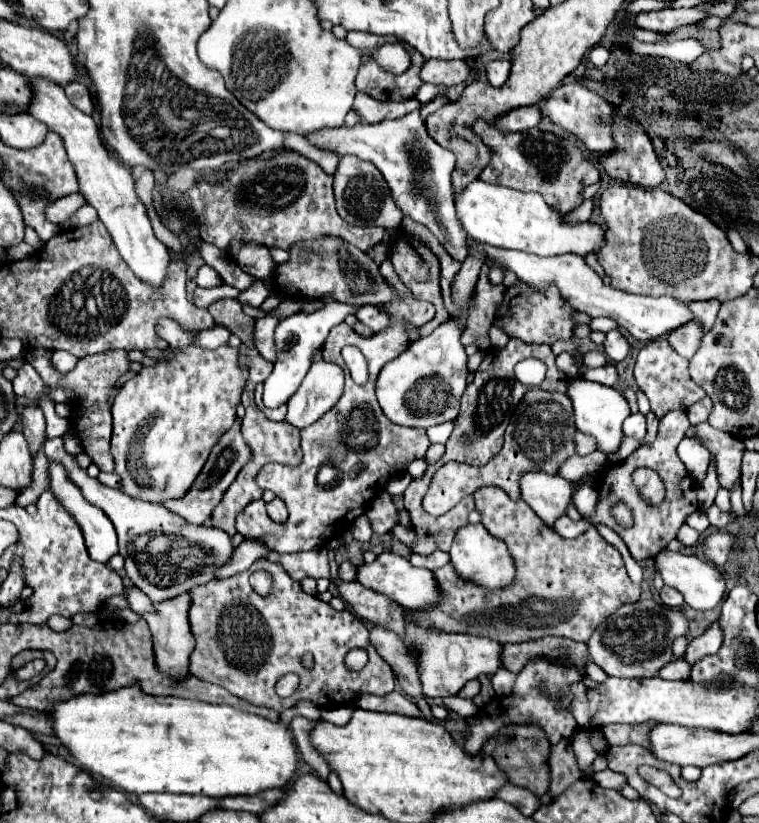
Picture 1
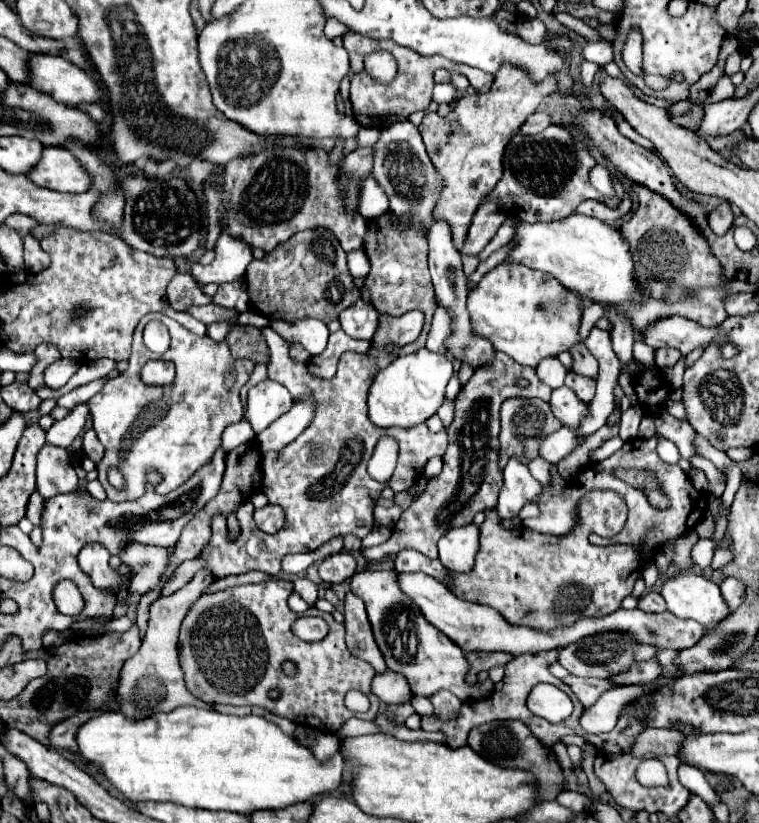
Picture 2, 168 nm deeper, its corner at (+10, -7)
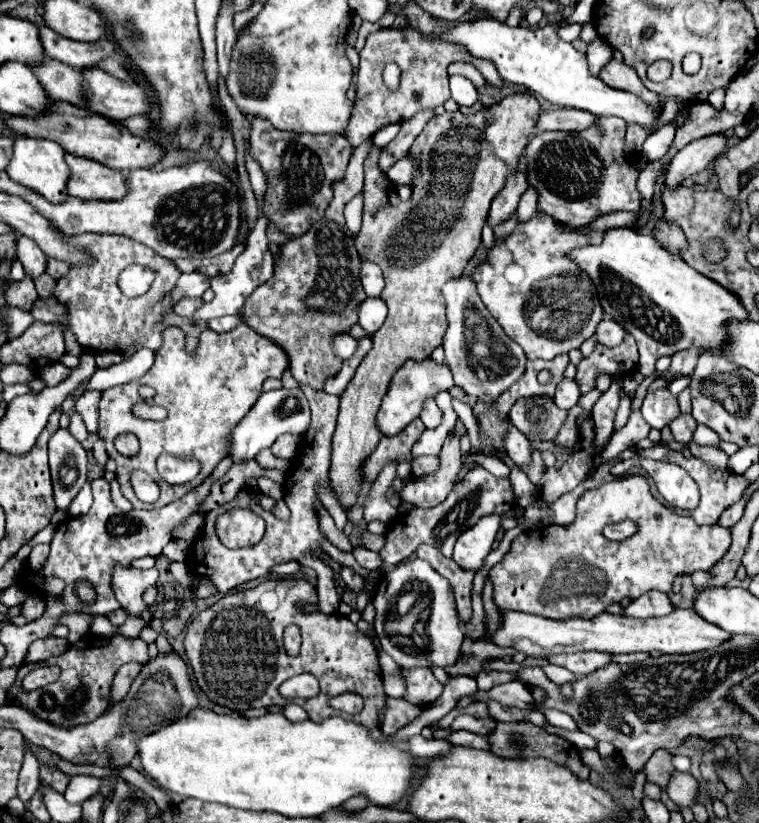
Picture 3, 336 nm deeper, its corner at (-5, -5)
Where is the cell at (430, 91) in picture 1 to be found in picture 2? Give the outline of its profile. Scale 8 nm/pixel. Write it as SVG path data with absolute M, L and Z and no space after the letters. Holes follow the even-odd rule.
M437 83L433 91L433 101L437 103L453 103L457 101L457 89L451 83Z

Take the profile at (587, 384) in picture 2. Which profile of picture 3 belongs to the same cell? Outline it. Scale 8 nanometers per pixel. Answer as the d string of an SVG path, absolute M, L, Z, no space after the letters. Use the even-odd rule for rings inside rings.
M590 389L588 393L584 393L582 395L582 399L578 401L578 405L584 409L584 411L592 411L592 407L594 407L594 403L600 399L600 391L598 389Z

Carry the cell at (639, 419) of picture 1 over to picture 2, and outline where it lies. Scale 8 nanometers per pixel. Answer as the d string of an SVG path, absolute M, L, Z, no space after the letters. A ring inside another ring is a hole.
M637 405L637 407L629 407L627 411L621 413L621 431L619 431L619 437L623 441L629 441L633 437L637 437L637 431L639 431L639 423L641 419L647 415L647 409L643 405Z

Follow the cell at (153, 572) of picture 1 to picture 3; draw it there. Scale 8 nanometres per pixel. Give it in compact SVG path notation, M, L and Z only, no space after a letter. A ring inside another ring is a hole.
M58 429L48 441L48 455L56 507L68 511L70 501L86 483L86 451L68 429Z

